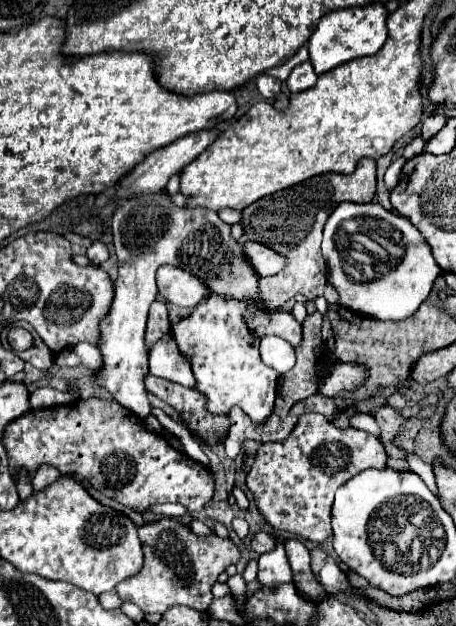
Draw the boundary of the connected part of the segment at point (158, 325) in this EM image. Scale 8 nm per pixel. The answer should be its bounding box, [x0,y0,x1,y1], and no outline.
[145,300,171,352]

